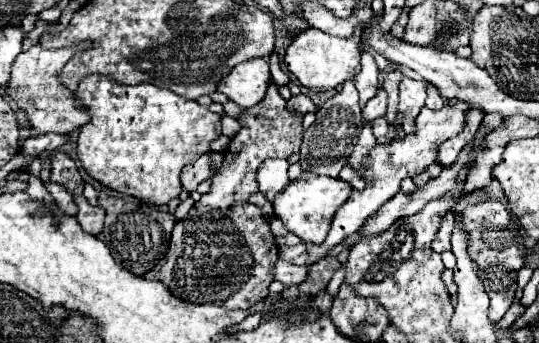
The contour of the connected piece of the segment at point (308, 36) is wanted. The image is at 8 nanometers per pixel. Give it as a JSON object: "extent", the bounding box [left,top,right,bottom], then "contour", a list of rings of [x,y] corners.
{"extent":[284,28,362,92],"contour":[[[356,28],[352,38],[332,38],[330,34],[324,34],[320,30],[306,30],[294,38],[294,42],[288,46],[284,54],[284,64],[290,74],[296,76],[296,80],[306,86],[312,92],[326,92],[334,90],[338,84],[352,80],[360,72],[360,32],[362,28]]]}

